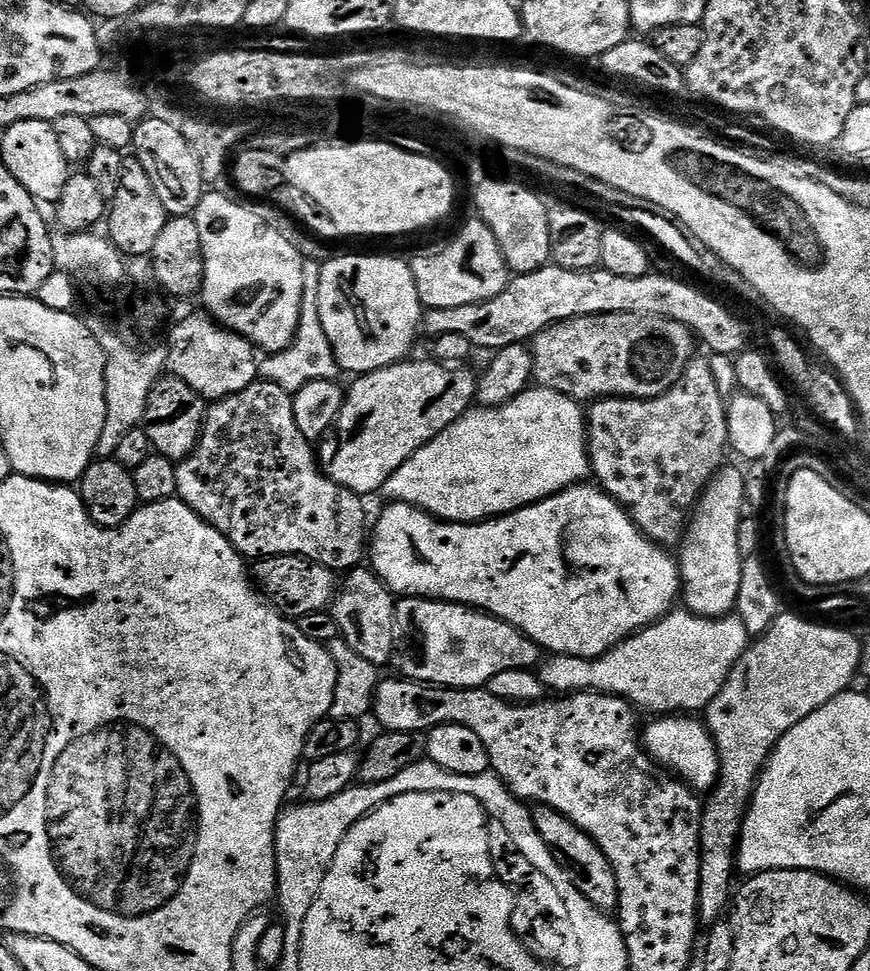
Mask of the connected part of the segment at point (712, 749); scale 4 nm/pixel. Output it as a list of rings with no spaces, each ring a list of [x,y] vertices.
[[[668,714],[656,718],[649,728],[642,732],[642,743],[649,756],[665,769],[678,774],[679,779],[693,789],[710,790],[716,785],[720,774],[720,759],[716,753],[716,744],[708,733],[707,727],[688,714]]]

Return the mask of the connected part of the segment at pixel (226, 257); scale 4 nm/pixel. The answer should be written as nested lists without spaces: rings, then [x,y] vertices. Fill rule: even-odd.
[[[205,191],[202,202],[196,208],[197,217],[202,219],[204,233],[204,287],[198,293],[198,300],[204,303],[203,311],[218,324],[240,336],[246,337],[261,353],[280,352],[290,344],[296,336],[300,325],[300,310],[304,287],[302,286],[302,270],[305,257],[299,250],[290,246],[282,234],[278,234],[275,223],[263,220],[252,208],[244,204],[235,204],[228,196],[220,192]],[[253,288],[256,293],[249,300],[236,300],[243,292]]]

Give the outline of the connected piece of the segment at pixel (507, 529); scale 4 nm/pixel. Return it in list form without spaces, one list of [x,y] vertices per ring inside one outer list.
[[[588,482],[573,484],[571,488],[554,492],[545,500],[538,500],[535,504],[527,504],[516,512],[505,512],[504,515],[491,520],[481,520],[470,524],[454,524],[447,520],[440,520],[424,512],[412,504],[392,502],[389,508],[376,520],[376,529],[370,532],[370,567],[388,589],[397,597],[422,596],[429,600],[448,600],[451,604],[467,604],[469,608],[478,608],[490,616],[514,625],[519,632],[529,636],[541,650],[548,654],[562,656],[581,656],[593,660],[595,656],[606,654],[616,647],[626,636],[648,627],[654,621],[662,619],[673,611],[672,604],[682,592],[680,582],[680,565],[677,557],[672,556],[667,547],[658,545],[648,539],[636,523],[628,517],[627,512],[620,507],[617,500],[613,500],[607,492]]]

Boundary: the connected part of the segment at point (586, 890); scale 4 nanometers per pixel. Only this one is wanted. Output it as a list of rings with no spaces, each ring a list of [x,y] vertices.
[[[536,804],[532,808],[532,817],[534,826],[538,826],[538,834],[542,834],[542,842],[550,846],[554,858],[566,870],[570,882],[574,882],[574,886],[578,886],[578,890],[582,890],[582,894],[586,894],[586,898],[590,898],[590,902],[598,907],[615,909],[620,903],[620,895],[618,882],[614,878],[614,866],[610,866],[606,854],[602,854],[598,842],[594,842],[594,838],[590,838],[590,834],[576,826],[570,818],[546,804]]]

